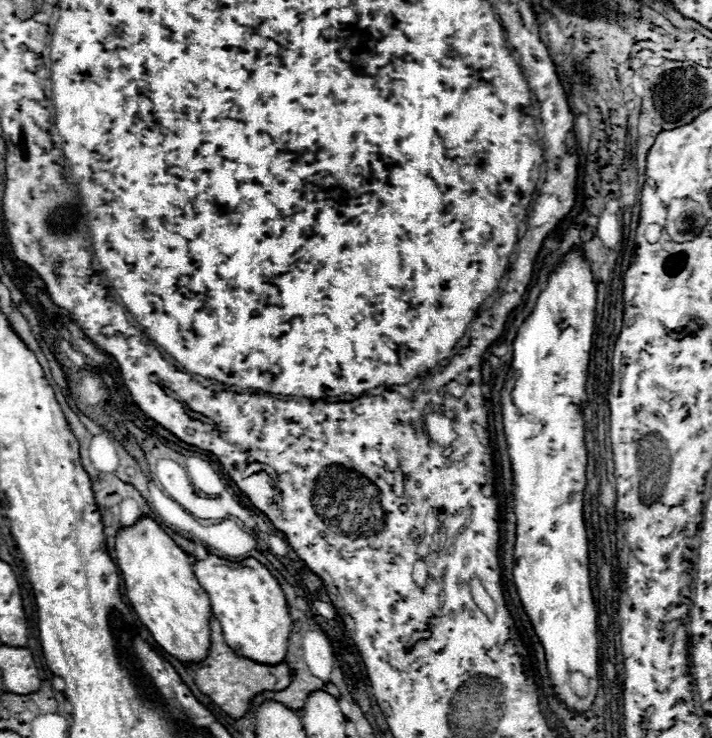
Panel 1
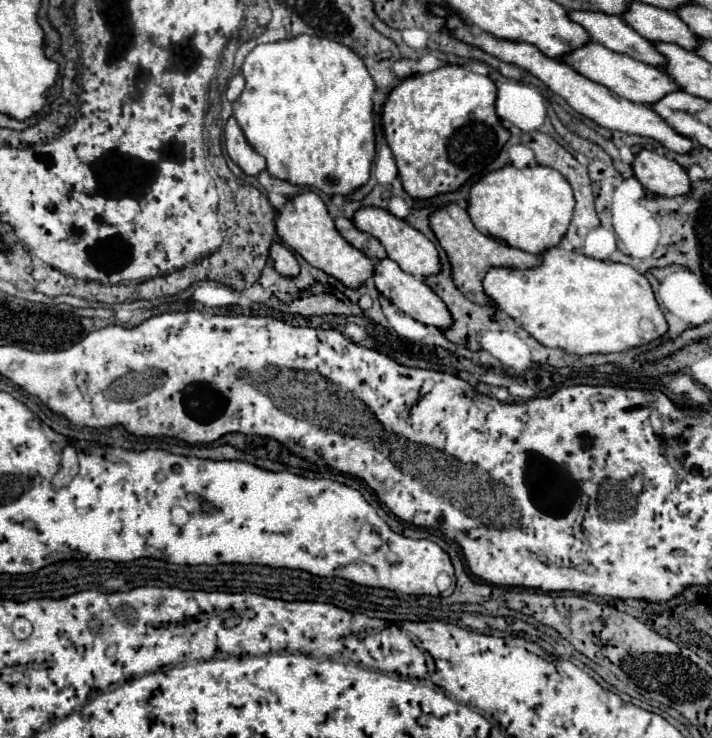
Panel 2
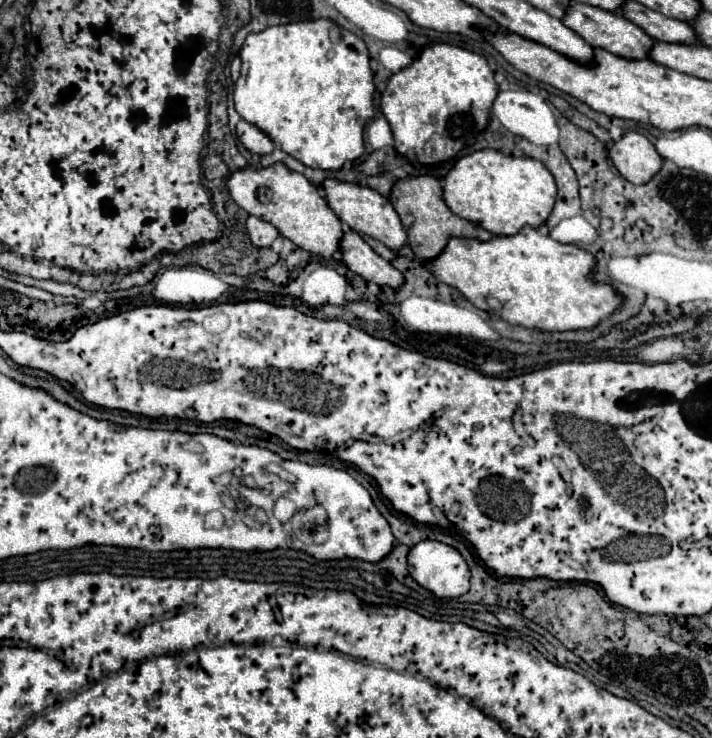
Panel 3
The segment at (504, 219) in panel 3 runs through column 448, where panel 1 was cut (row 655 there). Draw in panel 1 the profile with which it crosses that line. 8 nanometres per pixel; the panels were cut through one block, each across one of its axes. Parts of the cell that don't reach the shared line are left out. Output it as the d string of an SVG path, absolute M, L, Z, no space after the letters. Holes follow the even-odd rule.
M142 518L138 524L118 532L116 560L126 596L154 642L182 664L206 660L210 650L212 608L206 590L200 588L192 572L192 558L182 552L156 520Z

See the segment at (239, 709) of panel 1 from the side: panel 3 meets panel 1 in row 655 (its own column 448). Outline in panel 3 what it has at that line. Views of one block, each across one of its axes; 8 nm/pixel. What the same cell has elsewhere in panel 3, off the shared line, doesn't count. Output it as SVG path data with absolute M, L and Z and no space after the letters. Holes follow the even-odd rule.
M424 174L424 176L400 178L392 186L392 192L390 192L388 198L390 198L394 210L398 212L400 220L402 220L402 226L408 234L406 244L412 248L416 258L422 260L422 262L436 258L442 252L442 248L444 248L444 244L448 242L450 236L480 238L480 240L490 240L492 238L492 234L488 230L484 230L478 224L474 224L470 220L464 220L464 218L460 218L460 216L456 216L448 210L448 206L442 200L440 180L436 180L434 176Z

